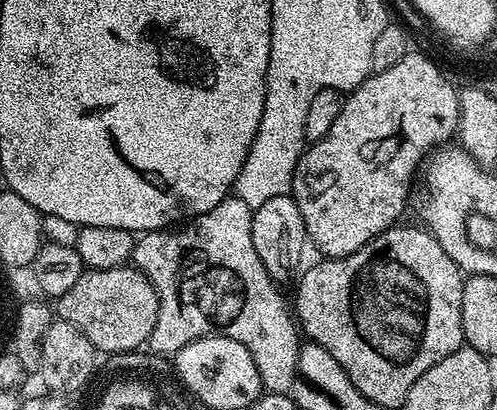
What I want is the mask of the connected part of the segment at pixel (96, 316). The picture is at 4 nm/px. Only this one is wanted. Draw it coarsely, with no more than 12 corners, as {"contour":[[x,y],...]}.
{"contour":[[133,265],[83,270],[58,319],[95,352],[139,350],[158,320]]}

